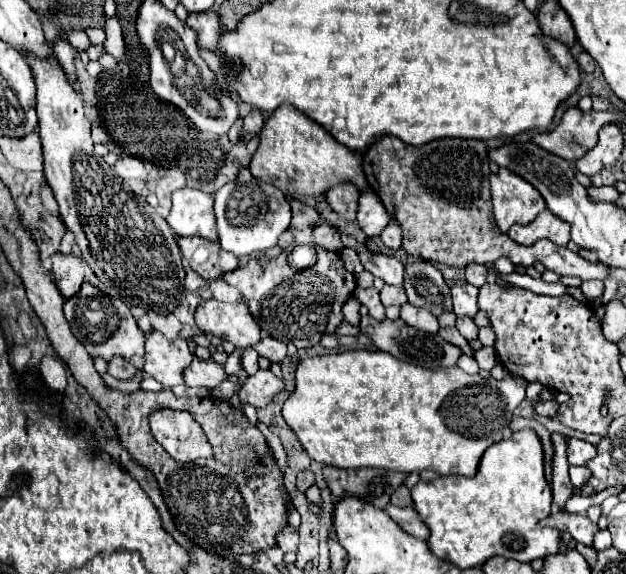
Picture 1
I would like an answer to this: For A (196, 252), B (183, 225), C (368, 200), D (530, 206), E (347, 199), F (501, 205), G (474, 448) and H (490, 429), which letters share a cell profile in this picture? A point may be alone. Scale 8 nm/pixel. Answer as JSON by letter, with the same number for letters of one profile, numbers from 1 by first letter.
{"A":1,"B":2,"C":3,"D":4,"E":5,"F":4,"G":6,"H":6}

